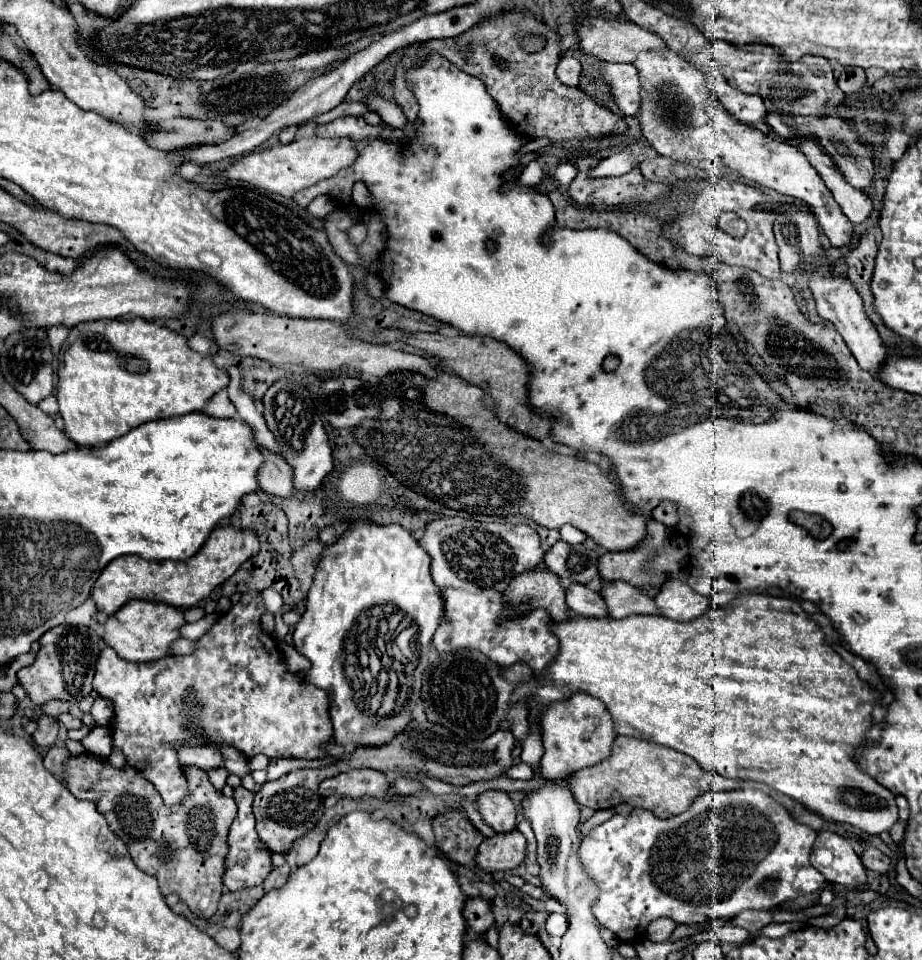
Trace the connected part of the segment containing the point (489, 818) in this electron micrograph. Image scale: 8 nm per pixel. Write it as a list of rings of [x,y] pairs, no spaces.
[[[485,791],[477,795],[477,809],[495,833],[513,831],[517,809],[505,791]]]

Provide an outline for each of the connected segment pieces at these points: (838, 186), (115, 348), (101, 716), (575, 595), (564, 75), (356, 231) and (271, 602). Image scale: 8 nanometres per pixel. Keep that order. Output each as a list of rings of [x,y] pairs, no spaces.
[[[803,139],[799,143],[799,151],[803,155],[807,155],[807,159],[811,161],[811,165],[817,169],[817,173],[823,177],[825,185],[829,187],[829,191],[833,193],[837,205],[841,207],[841,211],[847,215],[847,219],[853,225],[863,223],[871,211],[873,211],[873,201],[867,193],[851,187],[845,177],[839,173],[839,169],[835,167],[835,163],[831,163],[831,159],[823,153],[823,149],[811,141],[811,139]]]
[[[133,315],[75,325],[57,353],[57,365],[57,403],[59,415],[65,421],[65,433],[75,443],[87,447],[101,447],[147,421],[201,411],[205,403],[229,383],[227,373],[217,369],[209,355],[193,351],[183,335]]]
[[[97,697],[93,707],[91,707],[91,715],[93,715],[95,723],[109,725],[111,719],[113,719],[113,705],[111,705],[111,701],[107,701],[103,697]]]
[[[571,583],[565,593],[567,607],[581,617],[607,617],[607,605],[603,597],[581,583]]]
[[[561,57],[557,65],[557,77],[561,83],[569,87],[577,87],[579,73],[581,73],[581,63],[575,57]]]
[[[358,223],[348,230],[348,236],[350,241],[358,246],[365,240],[367,229],[363,223]]]
[[[263,591],[261,597],[263,597],[265,609],[271,611],[271,613],[277,613],[283,607],[283,599],[281,599],[281,595],[277,591]]]

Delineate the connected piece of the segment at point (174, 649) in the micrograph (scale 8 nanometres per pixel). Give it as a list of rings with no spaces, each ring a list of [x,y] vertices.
[[[179,638],[170,645],[169,652],[172,655],[185,655],[192,653],[196,648],[196,641]]]

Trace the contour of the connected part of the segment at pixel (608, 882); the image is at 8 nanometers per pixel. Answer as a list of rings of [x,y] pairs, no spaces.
[[[735,787],[731,791],[707,791],[693,801],[691,809],[669,819],[659,819],[647,809],[633,809],[629,817],[613,815],[581,841],[579,859],[585,873],[599,887],[599,895],[593,903],[595,917],[607,929],[613,929],[621,941],[629,941],[629,929],[645,929],[645,925],[659,917],[671,917],[683,925],[725,917],[725,905],[733,903],[733,897],[737,897],[737,901],[739,897],[771,901],[771,895],[775,895],[773,889],[783,889],[781,901],[787,901],[799,893],[823,889],[825,877],[809,863],[815,837],[815,829],[795,821],[789,811],[769,795],[751,787]]]

